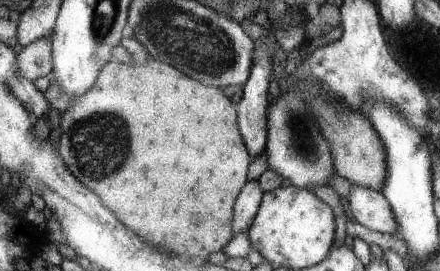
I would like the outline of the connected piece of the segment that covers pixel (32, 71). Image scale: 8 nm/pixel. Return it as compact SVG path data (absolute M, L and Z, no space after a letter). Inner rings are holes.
M52 35L46 39L38 39L24 46L16 55L16 65L28 81L36 81L38 77L51 77L52 61Z

